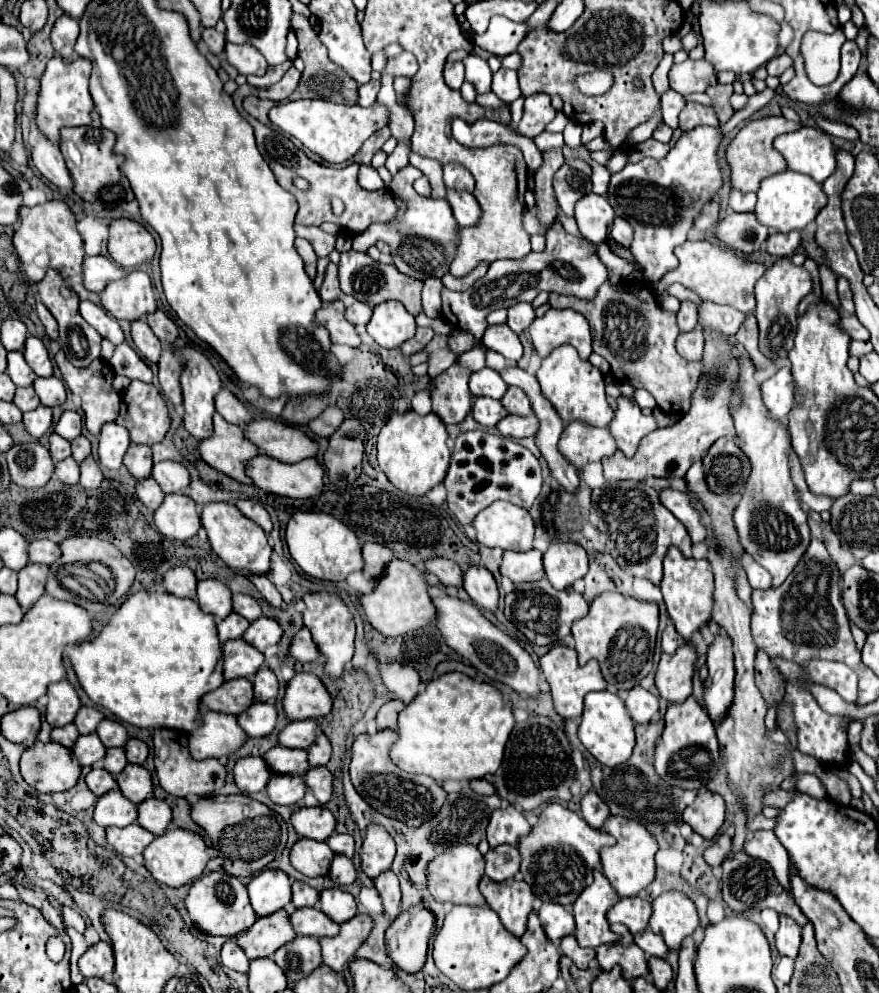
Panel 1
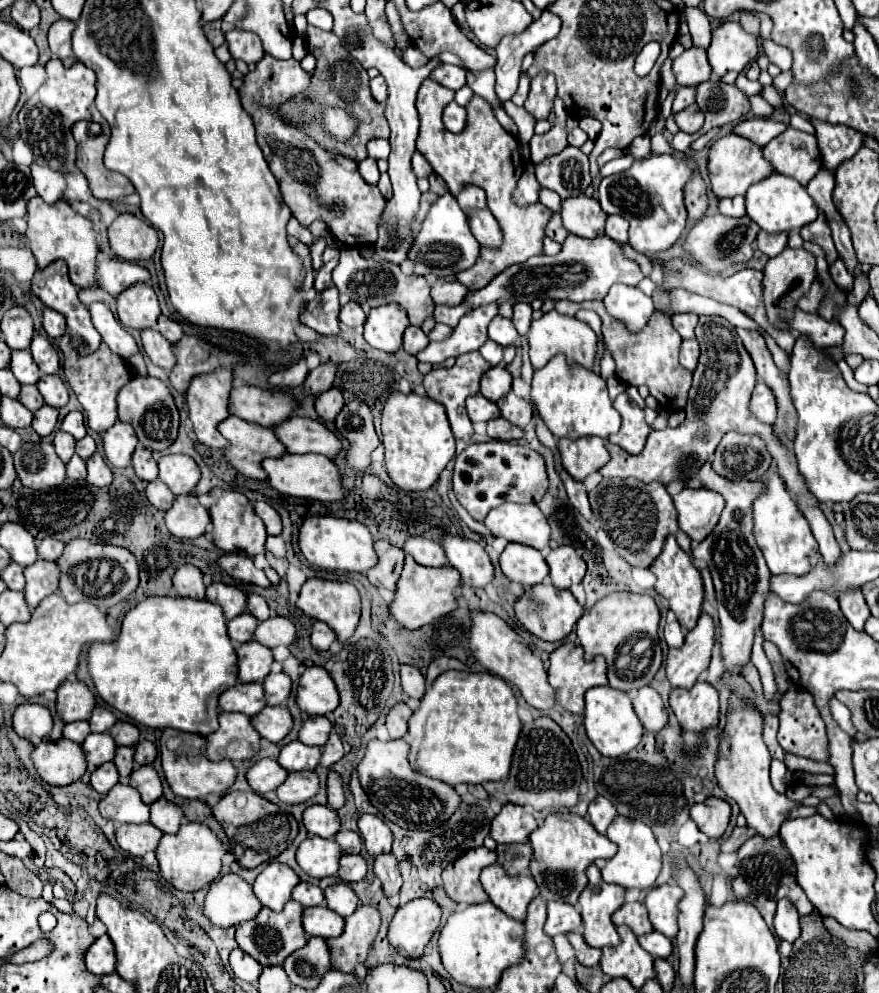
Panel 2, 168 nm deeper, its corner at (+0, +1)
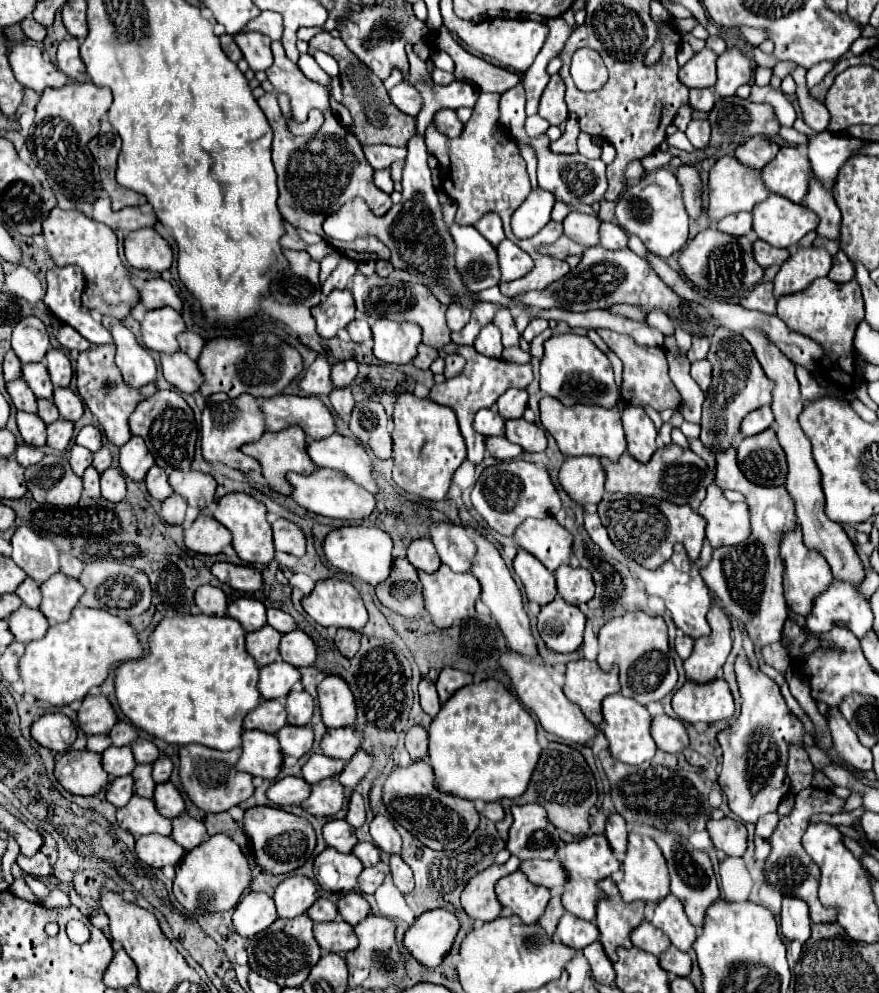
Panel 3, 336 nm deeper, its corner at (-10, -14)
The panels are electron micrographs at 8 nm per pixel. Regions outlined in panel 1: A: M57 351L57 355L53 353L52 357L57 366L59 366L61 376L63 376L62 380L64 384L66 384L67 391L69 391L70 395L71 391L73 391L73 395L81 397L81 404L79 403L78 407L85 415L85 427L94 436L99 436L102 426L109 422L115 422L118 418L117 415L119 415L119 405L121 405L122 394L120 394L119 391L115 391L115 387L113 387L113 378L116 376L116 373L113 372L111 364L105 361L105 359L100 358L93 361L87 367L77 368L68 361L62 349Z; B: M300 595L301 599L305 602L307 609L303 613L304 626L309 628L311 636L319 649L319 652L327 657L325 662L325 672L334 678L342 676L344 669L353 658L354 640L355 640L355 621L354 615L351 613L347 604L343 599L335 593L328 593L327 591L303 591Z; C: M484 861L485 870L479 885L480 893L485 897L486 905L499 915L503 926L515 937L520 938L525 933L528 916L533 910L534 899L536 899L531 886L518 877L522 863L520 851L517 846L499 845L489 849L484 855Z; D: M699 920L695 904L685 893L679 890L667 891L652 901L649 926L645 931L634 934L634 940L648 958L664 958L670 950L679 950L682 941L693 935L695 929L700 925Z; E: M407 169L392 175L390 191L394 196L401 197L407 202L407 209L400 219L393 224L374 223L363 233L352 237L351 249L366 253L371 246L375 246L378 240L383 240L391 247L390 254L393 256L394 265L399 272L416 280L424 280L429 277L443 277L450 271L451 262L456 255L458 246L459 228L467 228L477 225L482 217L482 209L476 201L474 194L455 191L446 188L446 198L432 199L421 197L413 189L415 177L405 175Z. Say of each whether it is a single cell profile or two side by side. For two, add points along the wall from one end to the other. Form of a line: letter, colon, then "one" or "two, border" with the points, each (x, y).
A: one
B: one
C: two, border (484, 875), (486, 874), (497, 881), (509, 877), (517, 877)
D: two, border (648, 928), (656, 932), (670, 949)
E: two, border (446, 197), (456, 223), (460, 227)

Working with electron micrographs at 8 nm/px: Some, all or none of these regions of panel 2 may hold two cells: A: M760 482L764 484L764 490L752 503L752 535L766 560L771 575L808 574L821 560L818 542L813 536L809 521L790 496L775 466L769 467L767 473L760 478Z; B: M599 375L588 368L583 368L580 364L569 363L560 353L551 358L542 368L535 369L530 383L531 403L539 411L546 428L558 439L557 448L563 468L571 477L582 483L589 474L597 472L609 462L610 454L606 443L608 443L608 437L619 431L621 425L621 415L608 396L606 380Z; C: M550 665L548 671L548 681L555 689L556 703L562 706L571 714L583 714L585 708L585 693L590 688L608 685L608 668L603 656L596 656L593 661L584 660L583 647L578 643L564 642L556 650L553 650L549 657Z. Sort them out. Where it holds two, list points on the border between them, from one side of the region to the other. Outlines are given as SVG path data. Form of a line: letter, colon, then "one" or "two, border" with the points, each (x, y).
A: one
B: two, border (557, 438), (599, 435), (607, 439)
C: one

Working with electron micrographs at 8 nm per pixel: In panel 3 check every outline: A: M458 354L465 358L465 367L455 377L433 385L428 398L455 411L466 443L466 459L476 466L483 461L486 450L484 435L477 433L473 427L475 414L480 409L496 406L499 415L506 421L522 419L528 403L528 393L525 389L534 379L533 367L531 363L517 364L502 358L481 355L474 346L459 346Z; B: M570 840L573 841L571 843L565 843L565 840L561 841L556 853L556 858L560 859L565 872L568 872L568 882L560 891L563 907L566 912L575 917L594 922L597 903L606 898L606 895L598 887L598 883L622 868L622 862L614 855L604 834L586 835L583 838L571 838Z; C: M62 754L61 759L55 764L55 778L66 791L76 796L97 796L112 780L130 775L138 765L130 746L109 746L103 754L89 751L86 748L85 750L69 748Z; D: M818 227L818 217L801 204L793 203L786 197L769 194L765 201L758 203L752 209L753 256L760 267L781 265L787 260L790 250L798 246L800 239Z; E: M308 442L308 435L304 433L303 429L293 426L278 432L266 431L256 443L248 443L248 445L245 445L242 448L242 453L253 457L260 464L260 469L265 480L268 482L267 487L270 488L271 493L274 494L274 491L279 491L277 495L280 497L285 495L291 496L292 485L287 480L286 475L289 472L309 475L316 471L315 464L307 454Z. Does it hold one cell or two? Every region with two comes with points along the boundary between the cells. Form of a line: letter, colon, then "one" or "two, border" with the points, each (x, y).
A: two, border (524, 390), (511, 387), (494, 405)
B: one
C: two, border (102, 754), (102, 766), (111, 780)
D: two, border (755, 238), (760, 238), (774, 246), (784, 247), (789, 250)
E: one

